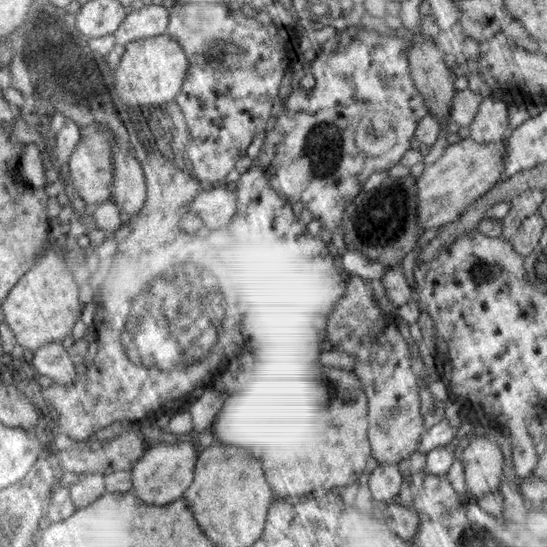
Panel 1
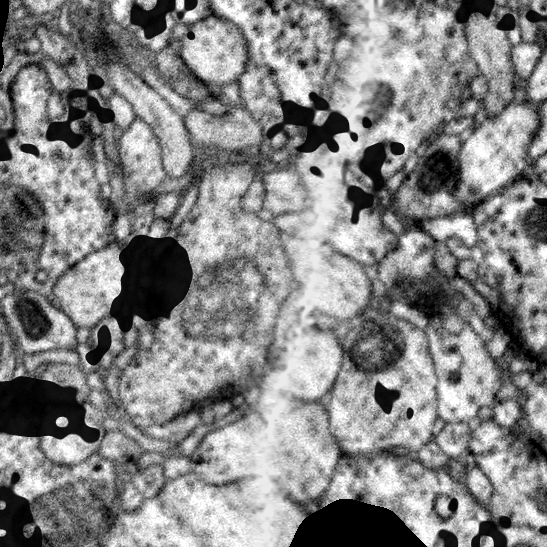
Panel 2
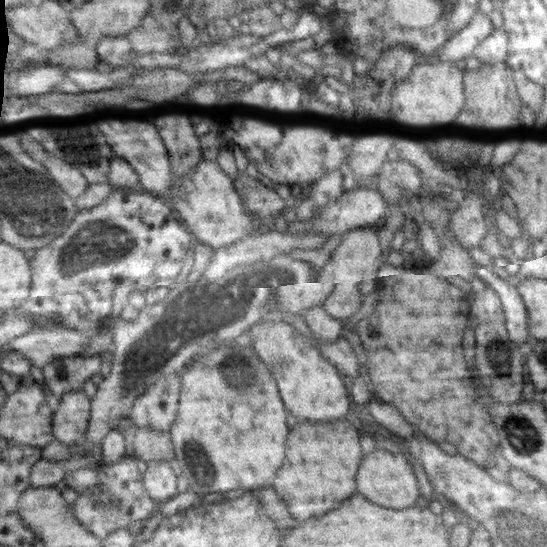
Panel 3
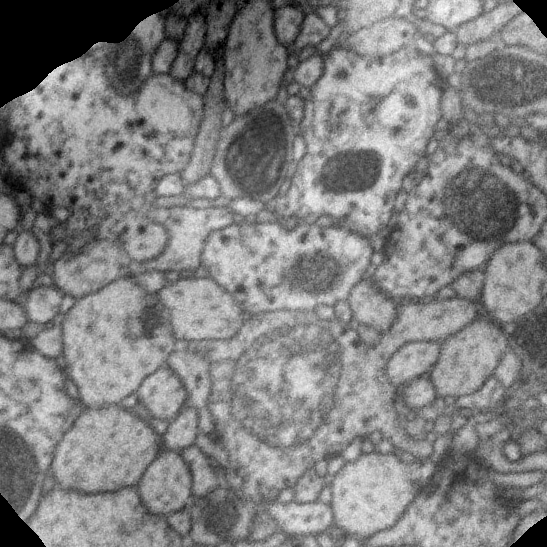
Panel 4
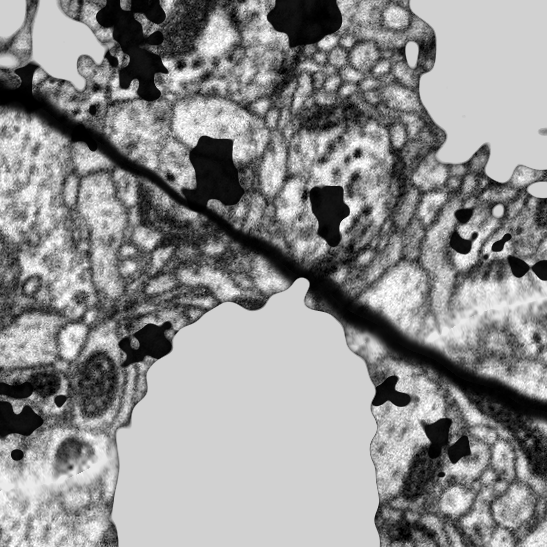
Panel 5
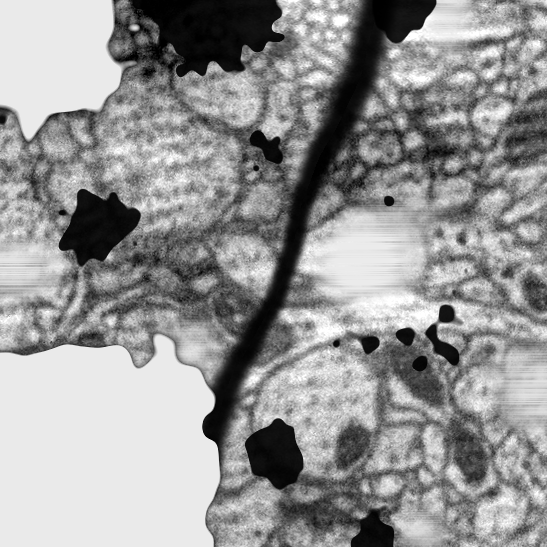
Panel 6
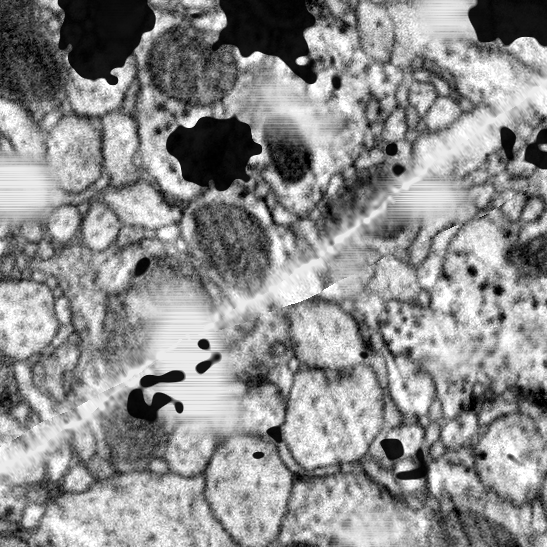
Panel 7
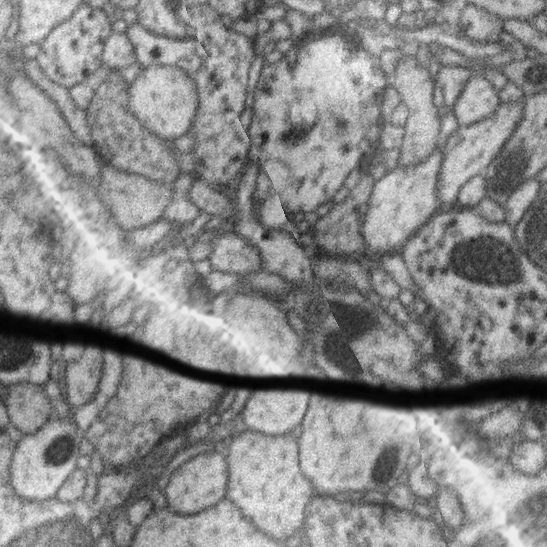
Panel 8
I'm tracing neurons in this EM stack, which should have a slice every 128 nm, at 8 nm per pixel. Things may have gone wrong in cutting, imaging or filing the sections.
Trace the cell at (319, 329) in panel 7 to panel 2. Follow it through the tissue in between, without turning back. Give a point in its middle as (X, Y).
(337, 286)

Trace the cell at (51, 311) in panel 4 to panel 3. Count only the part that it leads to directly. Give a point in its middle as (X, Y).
(160, 484)

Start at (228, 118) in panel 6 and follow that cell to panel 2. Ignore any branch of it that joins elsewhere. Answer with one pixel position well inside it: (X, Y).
(216, 50)

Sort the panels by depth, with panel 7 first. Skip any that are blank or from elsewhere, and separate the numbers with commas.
7, 4, 1, 2, 8, 3, 5, 6

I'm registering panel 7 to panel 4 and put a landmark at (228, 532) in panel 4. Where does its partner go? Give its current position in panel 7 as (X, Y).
(110, 423)

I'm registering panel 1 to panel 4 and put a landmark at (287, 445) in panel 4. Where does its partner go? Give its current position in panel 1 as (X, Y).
(133, 351)

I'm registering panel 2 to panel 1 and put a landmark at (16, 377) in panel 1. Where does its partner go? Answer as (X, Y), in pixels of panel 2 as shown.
(79, 361)

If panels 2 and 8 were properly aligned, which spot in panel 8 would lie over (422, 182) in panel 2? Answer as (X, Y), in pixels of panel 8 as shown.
(349, 218)

